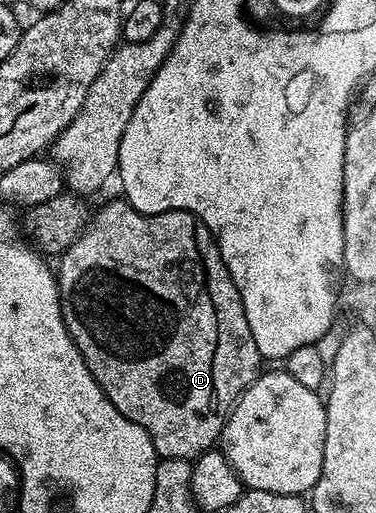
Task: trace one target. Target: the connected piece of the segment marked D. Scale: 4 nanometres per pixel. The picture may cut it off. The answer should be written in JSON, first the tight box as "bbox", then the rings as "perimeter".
{"bbox":[57,200,261,460],"perimeter":[[[125,200],[119,202],[107,202],[99,211],[94,211],[93,217],[88,221],[86,230],[83,235],[77,239],[64,254],[58,259],[57,265],[57,281],[59,283],[59,307],[61,308],[61,316],[65,320],[65,328],[69,332],[69,336],[73,340],[73,344],[81,352],[81,356],[85,360],[85,364],[89,368],[89,372],[93,376],[93,380],[97,380],[97,384],[105,392],[105,396],[113,404],[113,408],[117,408],[117,412],[121,412],[121,416],[125,416],[129,420],[133,420],[137,424],[141,424],[141,428],[145,428],[145,432],[151,434],[153,440],[153,448],[159,453],[160,458],[185,458],[194,460],[199,457],[205,450],[210,450],[220,441],[223,425],[227,423],[227,417],[230,416],[235,408],[236,402],[239,401],[244,392],[254,384],[256,378],[261,373],[261,359],[257,352],[257,343],[253,340],[253,332],[249,332],[249,320],[245,320],[245,308],[241,304],[241,296],[237,292],[237,284],[233,284],[233,276],[229,276],[229,268],[225,268],[225,260],[221,260],[221,252],[219,246],[215,242],[215,237],[209,232],[209,228],[205,228],[205,224],[196,219],[195,215],[185,212],[184,210],[170,210],[169,212],[161,212],[160,214],[142,214],[137,212],[137,208],[133,208]]]}

